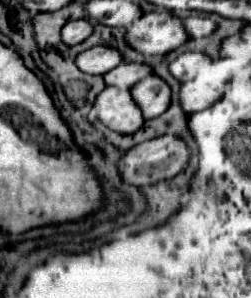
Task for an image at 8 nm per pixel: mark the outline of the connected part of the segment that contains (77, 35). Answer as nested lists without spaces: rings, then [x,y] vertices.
[[[87,18],[67,22],[67,24],[63,26],[63,30],[61,30],[61,38],[63,38],[63,42],[69,44],[69,46],[87,40],[91,34],[93,34],[93,24],[91,24]]]

